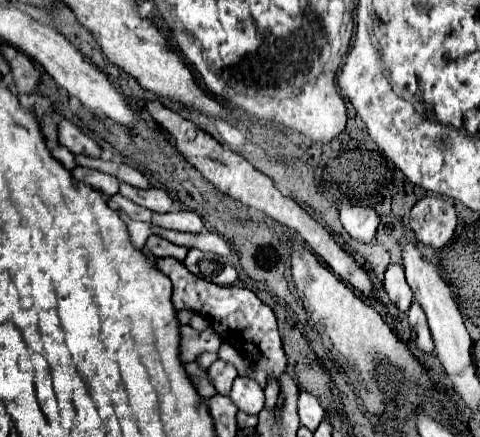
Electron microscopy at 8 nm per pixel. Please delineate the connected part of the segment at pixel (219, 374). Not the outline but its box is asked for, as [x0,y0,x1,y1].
[207,360,237,396]

